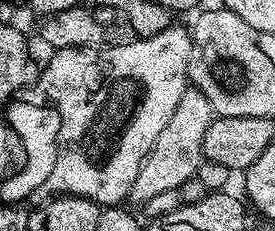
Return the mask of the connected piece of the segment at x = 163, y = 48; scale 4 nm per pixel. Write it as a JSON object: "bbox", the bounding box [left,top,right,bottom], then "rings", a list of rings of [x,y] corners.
{"bbox":[27,25,193,205],"rings":[[[171,25],[163,29],[163,33],[155,33],[150,39],[134,38],[131,43],[124,43],[118,47],[68,47],[62,51],[54,50],[53,55],[46,61],[45,67],[40,68],[37,82],[33,84],[28,92],[27,99],[36,106],[48,104],[56,109],[61,118],[61,128],[59,129],[57,156],[55,157],[55,167],[51,175],[43,181],[36,192],[36,198],[41,201],[48,201],[59,195],[78,195],[84,199],[90,199],[92,203],[98,205],[121,205],[129,198],[129,190],[135,181],[135,173],[139,173],[139,165],[146,155],[151,153],[151,149],[158,139],[159,133],[163,133],[167,121],[171,121],[171,113],[175,113],[175,105],[179,105],[179,97],[187,90],[187,80],[189,78],[189,54],[193,48],[193,37],[188,26],[177,27]]]}

